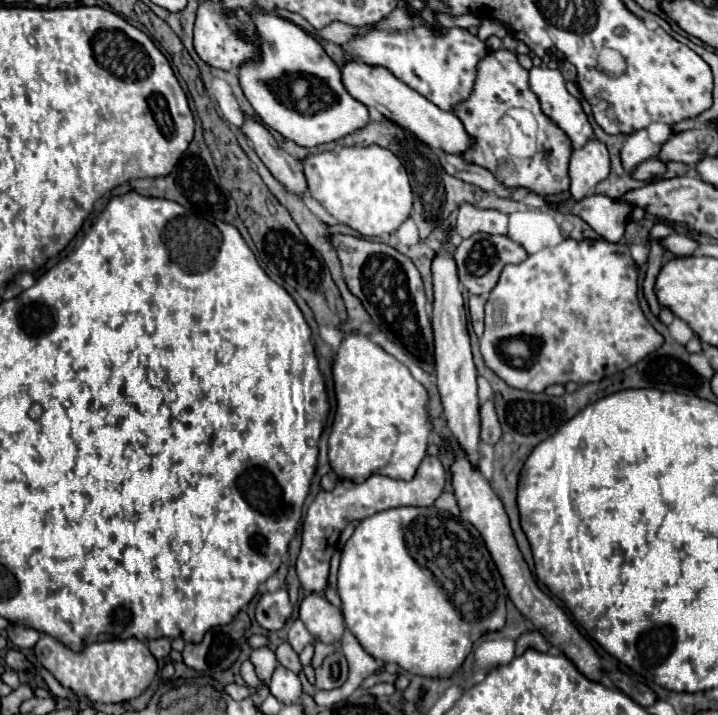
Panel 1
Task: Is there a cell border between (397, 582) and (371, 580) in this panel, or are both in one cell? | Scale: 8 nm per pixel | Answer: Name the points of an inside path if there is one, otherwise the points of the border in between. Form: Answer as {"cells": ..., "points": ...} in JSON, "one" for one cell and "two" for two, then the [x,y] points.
{"cells":"one","points":[[384,580]]}

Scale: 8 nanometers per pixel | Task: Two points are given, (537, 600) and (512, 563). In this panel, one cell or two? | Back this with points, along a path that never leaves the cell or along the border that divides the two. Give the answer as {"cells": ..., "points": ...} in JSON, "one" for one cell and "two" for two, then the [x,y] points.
{"cells":"one","points":[[528,580]]}

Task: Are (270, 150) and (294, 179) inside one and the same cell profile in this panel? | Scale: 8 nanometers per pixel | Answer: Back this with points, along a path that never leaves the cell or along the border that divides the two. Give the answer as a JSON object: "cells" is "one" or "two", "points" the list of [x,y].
{"cells":"one","points":[[293,180]]}

